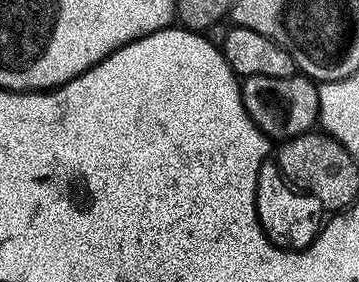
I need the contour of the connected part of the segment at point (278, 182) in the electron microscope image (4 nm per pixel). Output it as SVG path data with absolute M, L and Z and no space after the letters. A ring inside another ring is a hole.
M267 161L260 166L257 186L257 213L260 225L268 240L283 249L299 251L311 245L322 228L324 206L317 197L294 188L275 162Z

